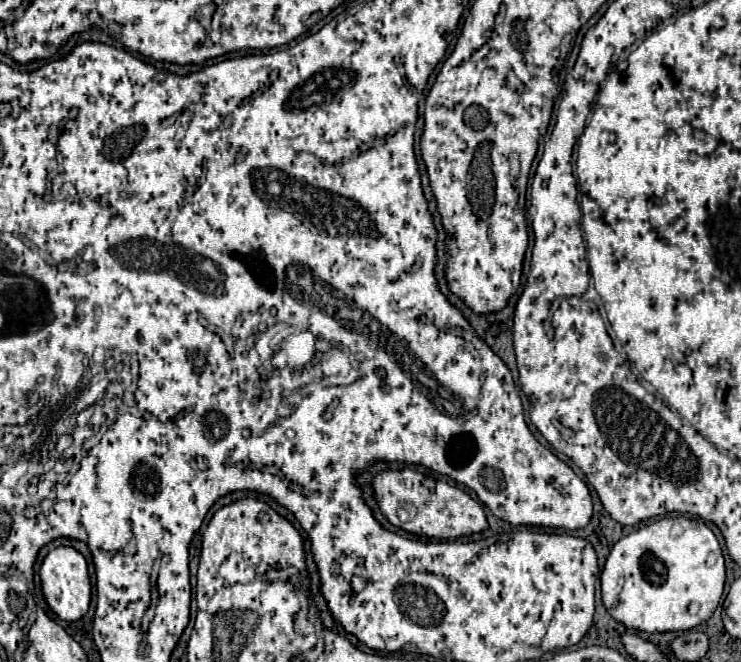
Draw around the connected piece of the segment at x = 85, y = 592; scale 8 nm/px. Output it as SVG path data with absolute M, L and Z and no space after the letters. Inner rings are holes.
M57 547L49 551L41 565L41 583L43 583L43 595L47 599L47 605L55 615L59 615L65 621L77 621L89 611L91 603L91 581L85 557L73 549L73 547Z

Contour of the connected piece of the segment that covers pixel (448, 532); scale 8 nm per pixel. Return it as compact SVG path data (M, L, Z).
M415 469L383 471L373 479L375 499L383 515L395 525L415 535L435 537L435 539L457 539L463 535L473 535L489 527L485 509L463 489L451 487L433 477L425 477Z

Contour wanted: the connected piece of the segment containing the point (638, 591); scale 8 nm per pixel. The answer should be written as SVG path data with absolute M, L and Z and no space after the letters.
M663 517L653 525L621 537L601 571L601 597L609 615L625 627L645 633L687 631L705 623L723 595L723 585L725 563L715 533L705 523L695 523L687 517Z

